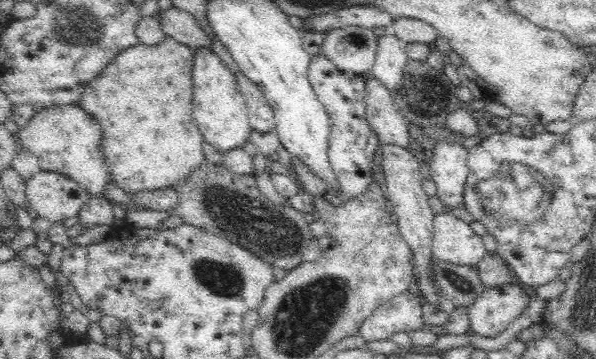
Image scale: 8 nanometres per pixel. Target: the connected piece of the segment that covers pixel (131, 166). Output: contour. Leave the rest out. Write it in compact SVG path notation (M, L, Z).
M171 36L163 37L163 40L156 45L136 44L123 50L113 61L101 71L92 81L89 81L84 88L84 93L79 102L71 105L51 105L44 109L39 109L25 126L20 127L16 134L17 143L20 149L25 149L33 153L39 159L43 171L56 172L72 178L81 185L90 197L104 196L102 193L106 189L108 182L113 182L122 188L127 194L136 193L142 190L157 190L178 185L183 179L188 177L191 169L195 169L204 161L204 150L202 149L204 138L198 126L193 120L193 81L191 80L191 70L193 70L194 50L189 45L173 39Z

